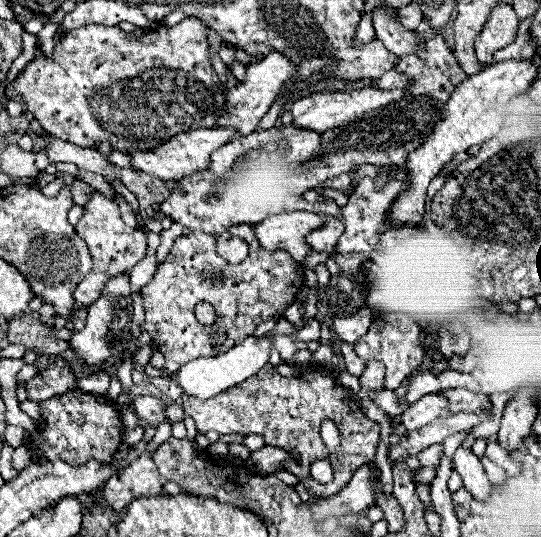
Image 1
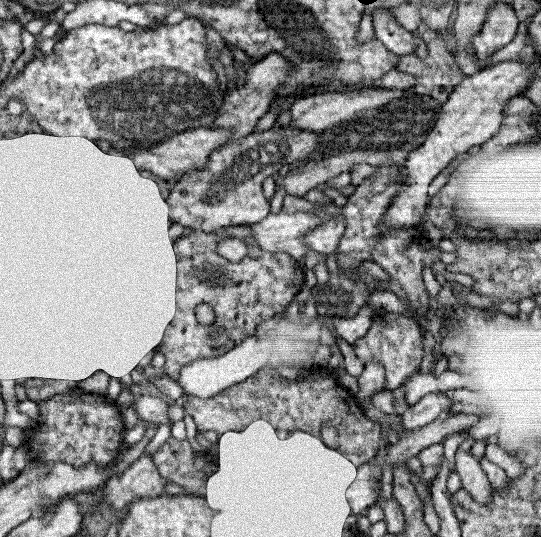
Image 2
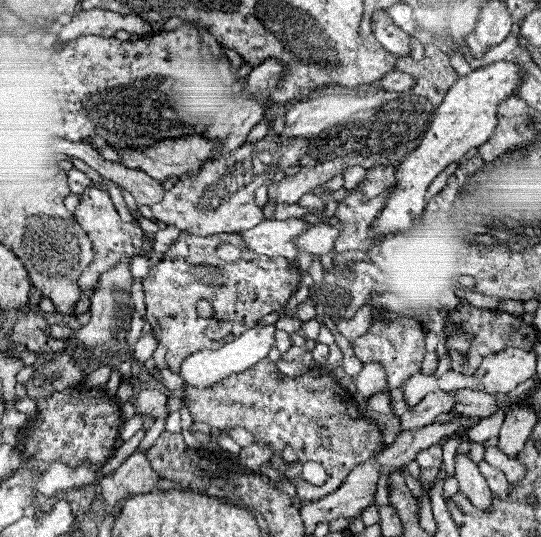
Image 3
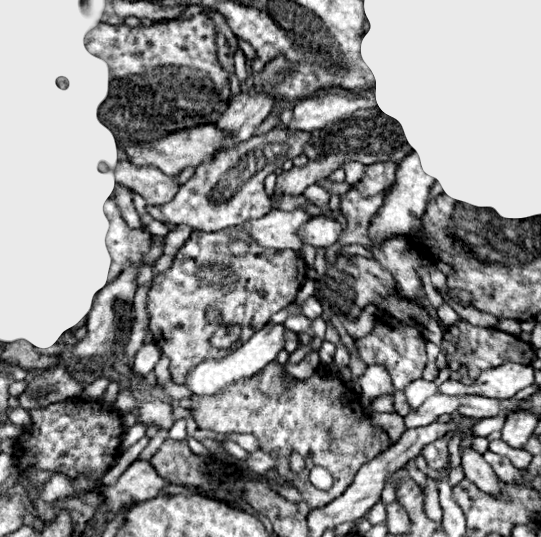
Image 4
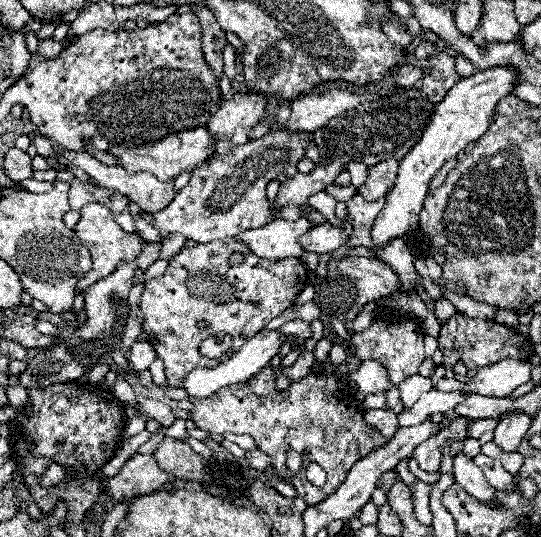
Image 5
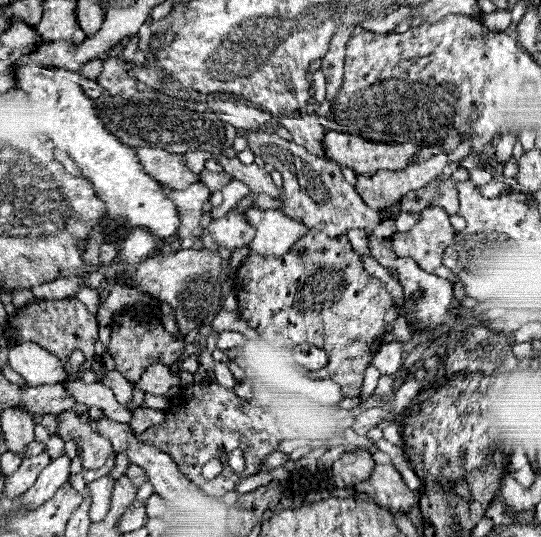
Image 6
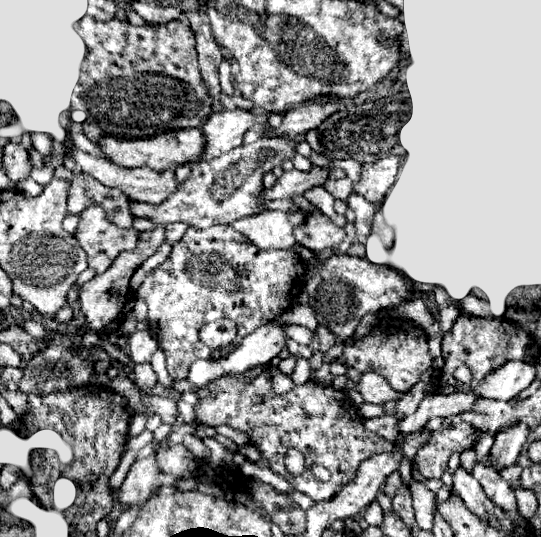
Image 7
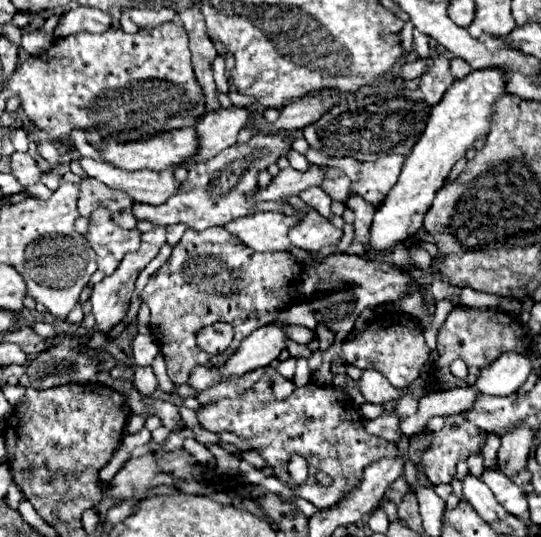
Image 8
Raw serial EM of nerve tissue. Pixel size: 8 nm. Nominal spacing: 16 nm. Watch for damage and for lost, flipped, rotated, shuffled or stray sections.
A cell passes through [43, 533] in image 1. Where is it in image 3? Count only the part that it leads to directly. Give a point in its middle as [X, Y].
[30, 533]

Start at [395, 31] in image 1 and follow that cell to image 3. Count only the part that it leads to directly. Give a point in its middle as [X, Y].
[392, 38]

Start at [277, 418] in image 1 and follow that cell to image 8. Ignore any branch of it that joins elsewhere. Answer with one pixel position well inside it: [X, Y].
[323, 426]

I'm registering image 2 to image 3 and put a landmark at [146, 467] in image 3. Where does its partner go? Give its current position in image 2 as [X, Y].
[154, 472]

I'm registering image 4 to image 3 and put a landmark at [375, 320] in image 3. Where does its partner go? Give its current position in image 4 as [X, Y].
[378, 322]

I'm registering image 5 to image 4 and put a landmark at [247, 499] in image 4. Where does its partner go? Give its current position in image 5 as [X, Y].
[249, 496]

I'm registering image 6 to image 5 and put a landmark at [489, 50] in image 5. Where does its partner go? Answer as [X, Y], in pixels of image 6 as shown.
[66, 51]

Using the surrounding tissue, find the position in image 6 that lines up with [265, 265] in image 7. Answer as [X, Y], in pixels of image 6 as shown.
[274, 276]

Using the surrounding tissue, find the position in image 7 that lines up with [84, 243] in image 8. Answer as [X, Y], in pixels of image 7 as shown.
[73, 243]

